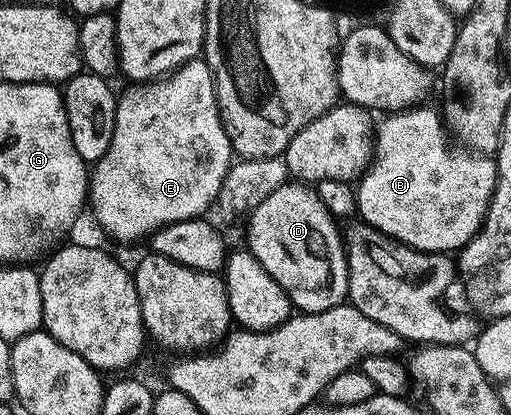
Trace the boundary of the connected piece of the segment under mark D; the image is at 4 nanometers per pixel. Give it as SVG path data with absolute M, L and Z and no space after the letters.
M303 182L283 184L249 213L247 222L246 247L257 258L257 262L265 266L267 273L287 291L287 297L300 313L324 312L348 299L345 240L341 232L339 236L335 229L336 221L314 187Z

